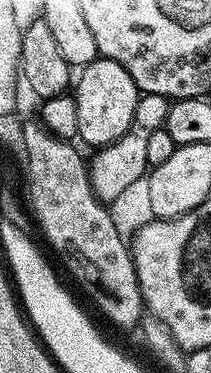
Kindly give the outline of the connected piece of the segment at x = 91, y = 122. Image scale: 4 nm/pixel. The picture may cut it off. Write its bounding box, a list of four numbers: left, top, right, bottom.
[73,57,141,149]

